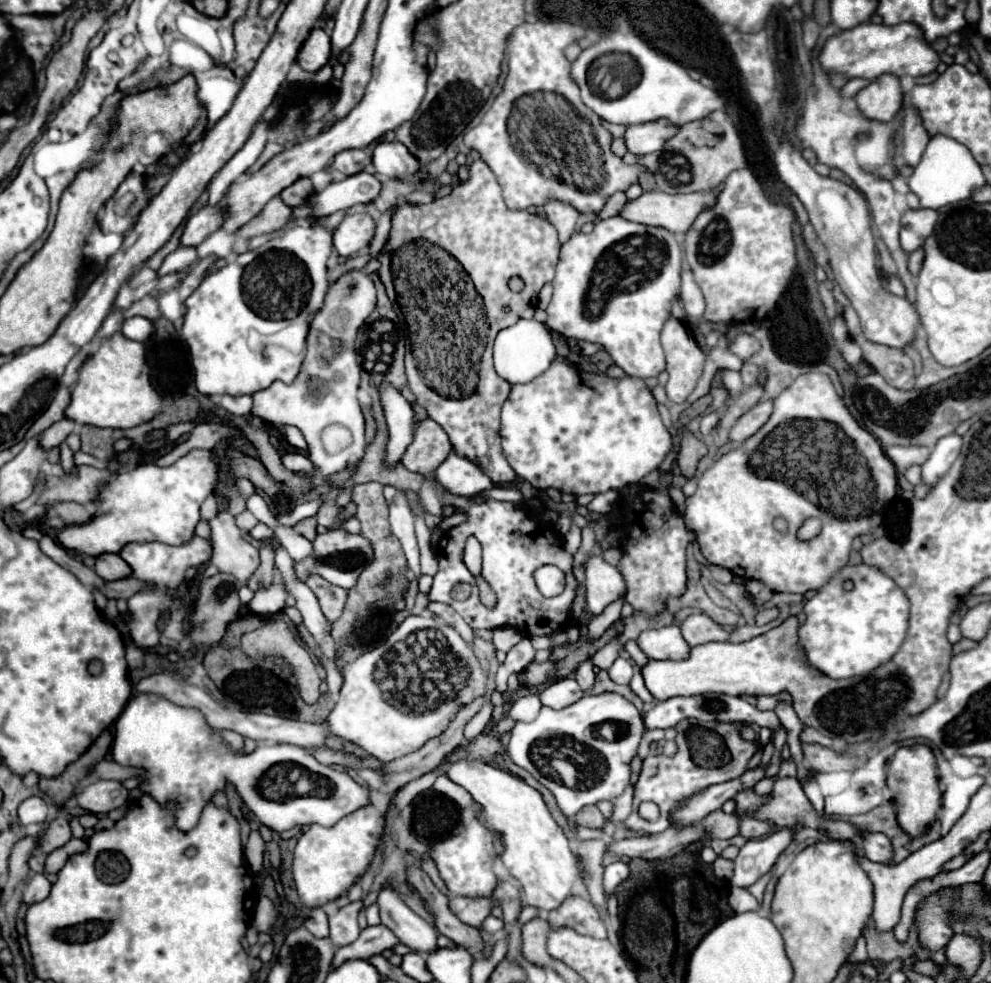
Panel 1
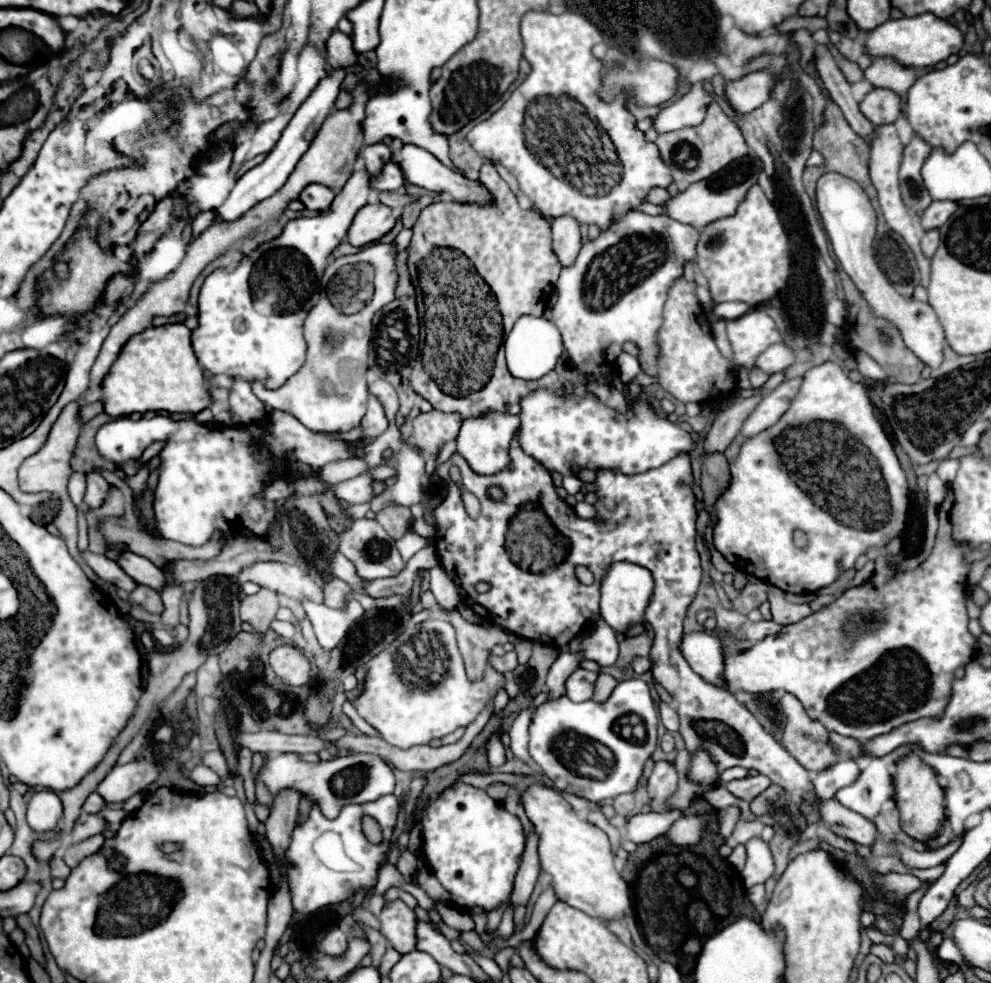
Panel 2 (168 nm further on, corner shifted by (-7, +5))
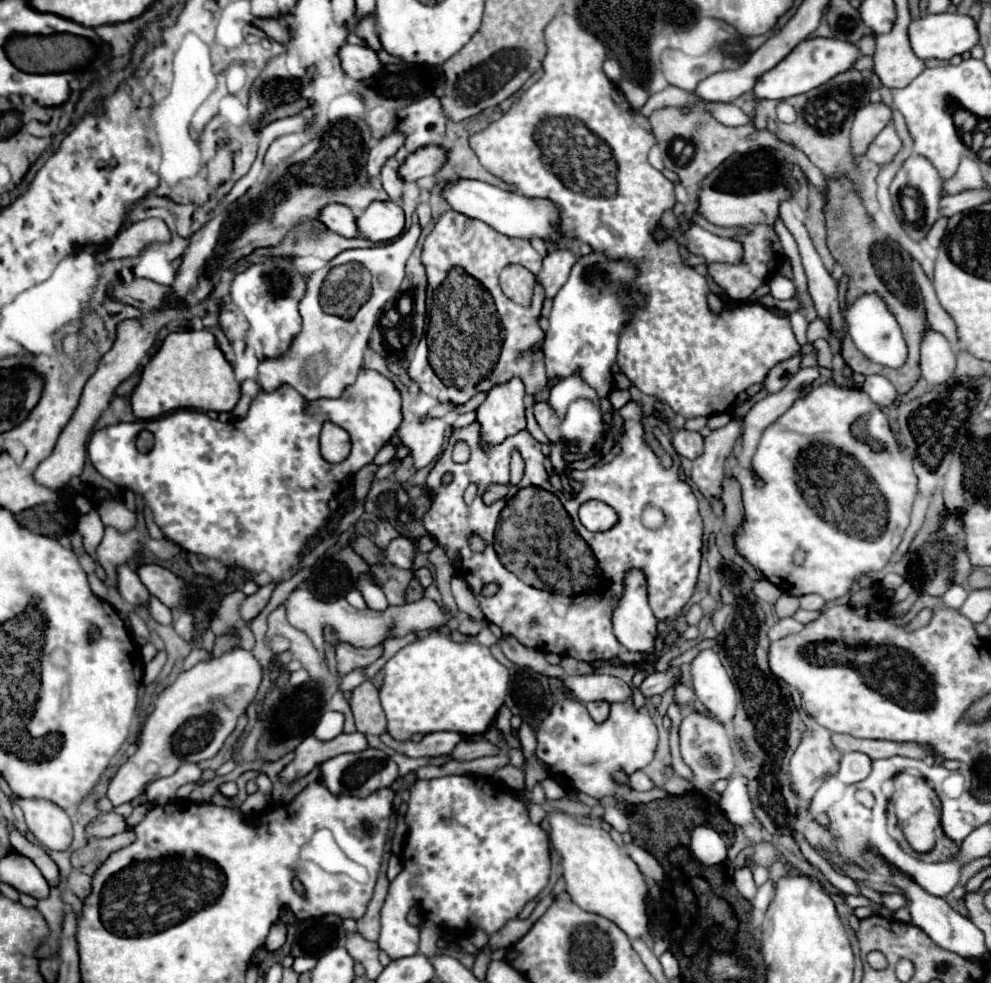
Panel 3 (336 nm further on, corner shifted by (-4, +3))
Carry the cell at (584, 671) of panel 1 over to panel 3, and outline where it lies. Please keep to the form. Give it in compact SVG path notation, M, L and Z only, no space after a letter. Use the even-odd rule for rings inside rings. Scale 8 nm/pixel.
M589 702L589 704L585 704L585 706L587 706L587 710L589 710L589 716L591 716L597 724L601 724L601 722L607 720L607 716L609 716L609 704L607 704L607 702Z

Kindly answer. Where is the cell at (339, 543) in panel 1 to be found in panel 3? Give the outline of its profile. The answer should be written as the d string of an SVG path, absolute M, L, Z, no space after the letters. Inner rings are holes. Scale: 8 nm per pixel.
M407 536L395 538L385 550L387 564L393 564L397 568L411 568L413 558L415 558L415 544Z

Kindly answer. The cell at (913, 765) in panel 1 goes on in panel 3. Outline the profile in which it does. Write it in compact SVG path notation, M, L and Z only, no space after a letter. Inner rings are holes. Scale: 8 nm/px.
M903 772L895 778L895 792L891 796L891 804L895 806L897 826L905 834L909 846L915 852L921 852L921 854L929 852L935 846L935 830L941 824L939 822L941 820L941 804L939 804L939 798L937 798L935 790L925 786L923 778L915 778L915 776Z

